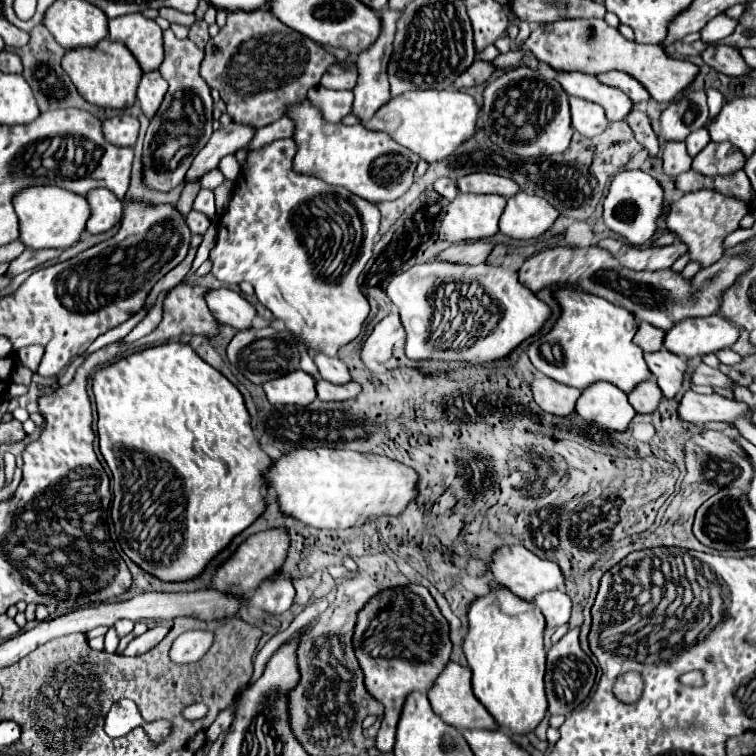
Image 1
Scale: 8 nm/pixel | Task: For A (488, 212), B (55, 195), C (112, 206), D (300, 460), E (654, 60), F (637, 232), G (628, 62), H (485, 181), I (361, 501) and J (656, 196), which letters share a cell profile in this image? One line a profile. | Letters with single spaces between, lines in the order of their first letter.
A
B
C
D I
E G
F J
H

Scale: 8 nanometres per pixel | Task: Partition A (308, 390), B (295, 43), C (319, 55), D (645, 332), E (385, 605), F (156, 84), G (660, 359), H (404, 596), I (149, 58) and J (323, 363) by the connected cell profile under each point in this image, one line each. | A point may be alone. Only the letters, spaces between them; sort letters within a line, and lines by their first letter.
A
B C
D
E H
F
G
I
J

